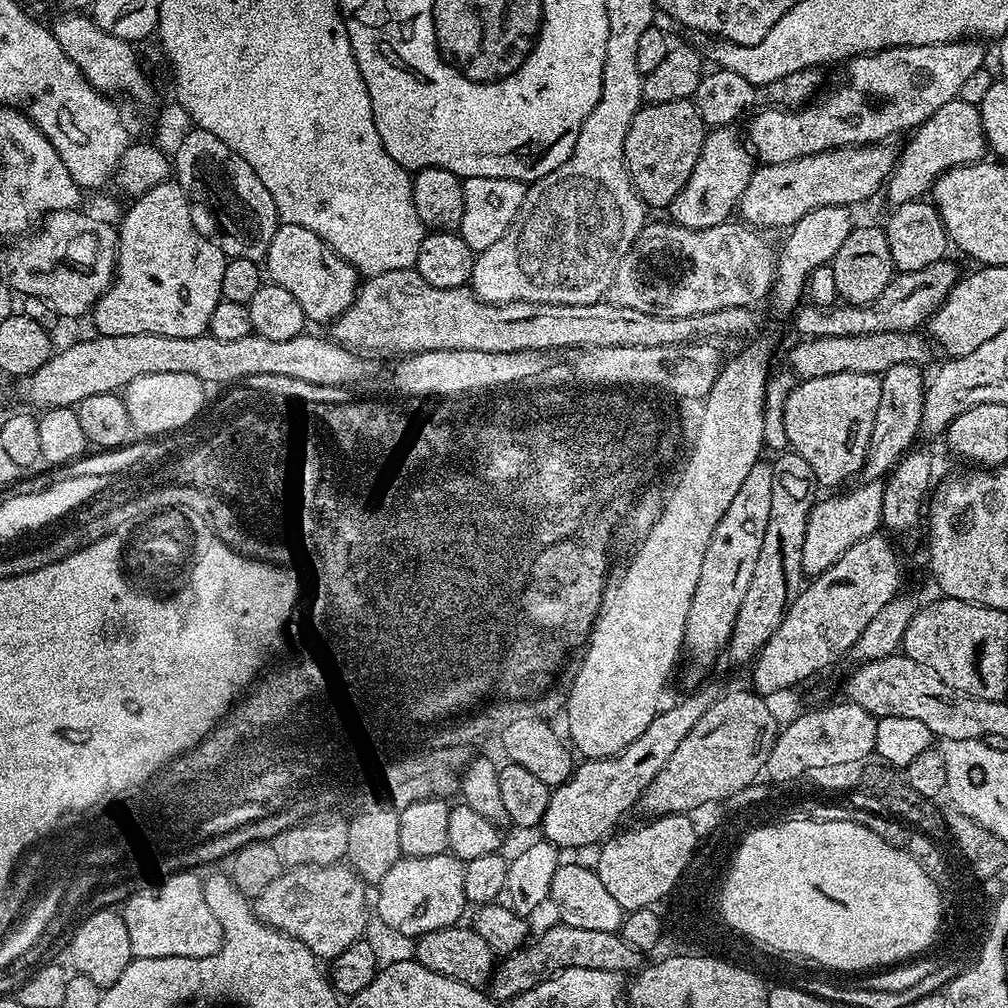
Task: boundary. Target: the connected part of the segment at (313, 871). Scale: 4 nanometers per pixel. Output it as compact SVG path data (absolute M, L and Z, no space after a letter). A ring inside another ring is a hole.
M343 863L324 867L289 867L278 878L274 878L274 882L270 882L270 886L262 890L262 894L254 897L254 911L263 924L305 944L316 955L317 960L331 962L338 958L338 954L342 954L342 950L346 950L365 935L370 919L370 892L364 888L367 887L360 875Z

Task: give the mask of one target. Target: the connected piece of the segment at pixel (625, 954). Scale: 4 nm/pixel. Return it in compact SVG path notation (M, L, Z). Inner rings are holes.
M559 922L553 924L553 928L546 929L537 940L535 937L523 948L503 957L495 965L495 972L492 974L490 981L490 995L493 1001L507 1002L513 1000L520 993L538 986L556 973L565 972L571 968L632 974L645 967L645 953L627 944L620 937L619 932L581 930L578 926L570 926Z

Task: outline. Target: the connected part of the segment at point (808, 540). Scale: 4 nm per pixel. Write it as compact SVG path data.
M845 491L841 496L836 495L840 494L829 495L832 496L829 500L816 500L811 505L808 520L805 522L804 541L798 548L805 577L821 576L843 552L850 550L850 546L854 546L854 542L875 535L881 527L882 510L878 510L876 506L864 504L864 514L860 516L854 514L854 518L858 520L854 520L852 524L852 491Z

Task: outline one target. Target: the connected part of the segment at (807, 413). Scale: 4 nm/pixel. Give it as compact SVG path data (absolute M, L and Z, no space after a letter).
M830 374L826 378L799 381L797 388L784 400L784 436L796 456L812 471L811 479L828 490L836 490L843 480L855 477L864 462L868 449L866 433L874 430L874 414L878 414L878 398L882 398L880 376L874 374Z

